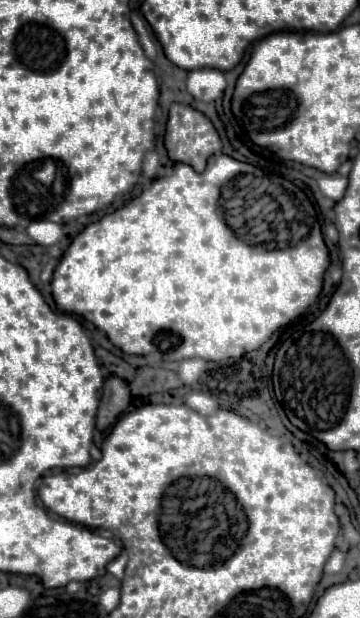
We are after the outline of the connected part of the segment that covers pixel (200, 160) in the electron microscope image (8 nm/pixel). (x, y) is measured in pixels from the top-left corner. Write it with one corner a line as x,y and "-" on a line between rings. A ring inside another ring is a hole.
174,103
168,111
168,123
166,123
166,135
164,135
164,145
168,151
168,157
172,163
186,163
190,165
196,173
202,173
206,167
206,159
222,149
222,141
212,127
210,119
204,117
200,111
192,109
190,105

